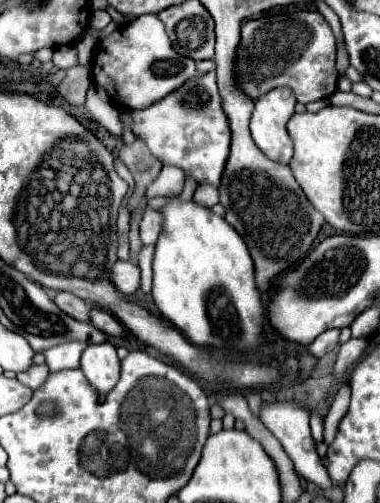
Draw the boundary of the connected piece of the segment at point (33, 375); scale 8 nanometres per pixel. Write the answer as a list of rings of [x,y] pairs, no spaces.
[[[32,364],[26,372],[20,372],[20,374],[18,374],[18,380],[20,380],[22,384],[30,386],[32,390],[36,390],[38,386],[42,386],[42,382],[46,382],[46,378],[48,378],[48,366],[46,366],[46,364],[42,364],[42,366]]]

